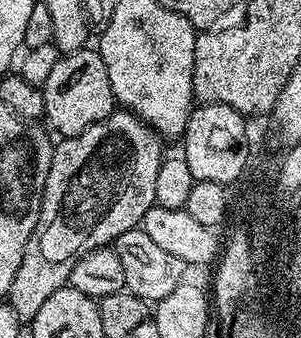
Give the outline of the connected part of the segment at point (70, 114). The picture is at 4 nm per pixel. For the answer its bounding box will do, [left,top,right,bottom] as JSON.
[41,48,117,138]

